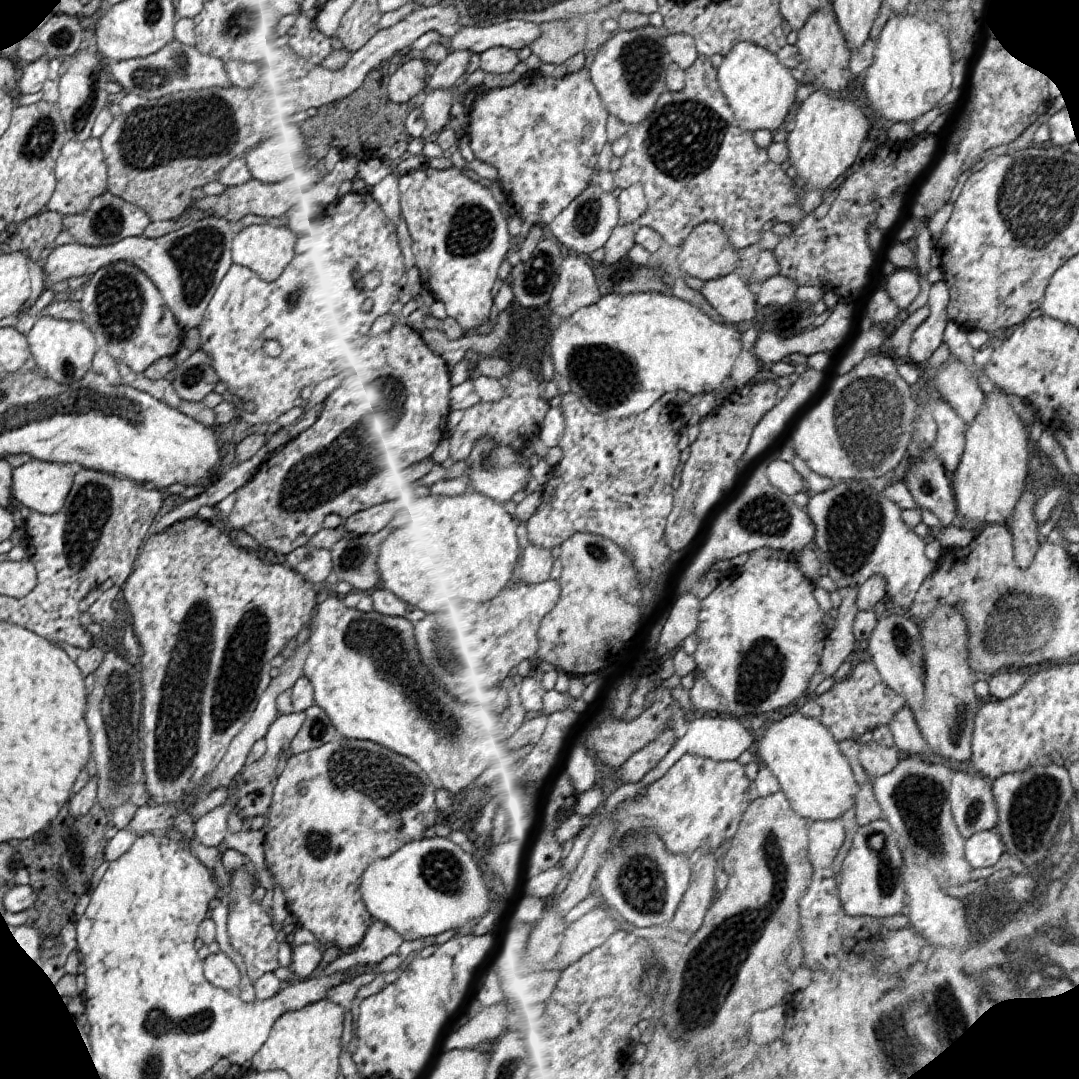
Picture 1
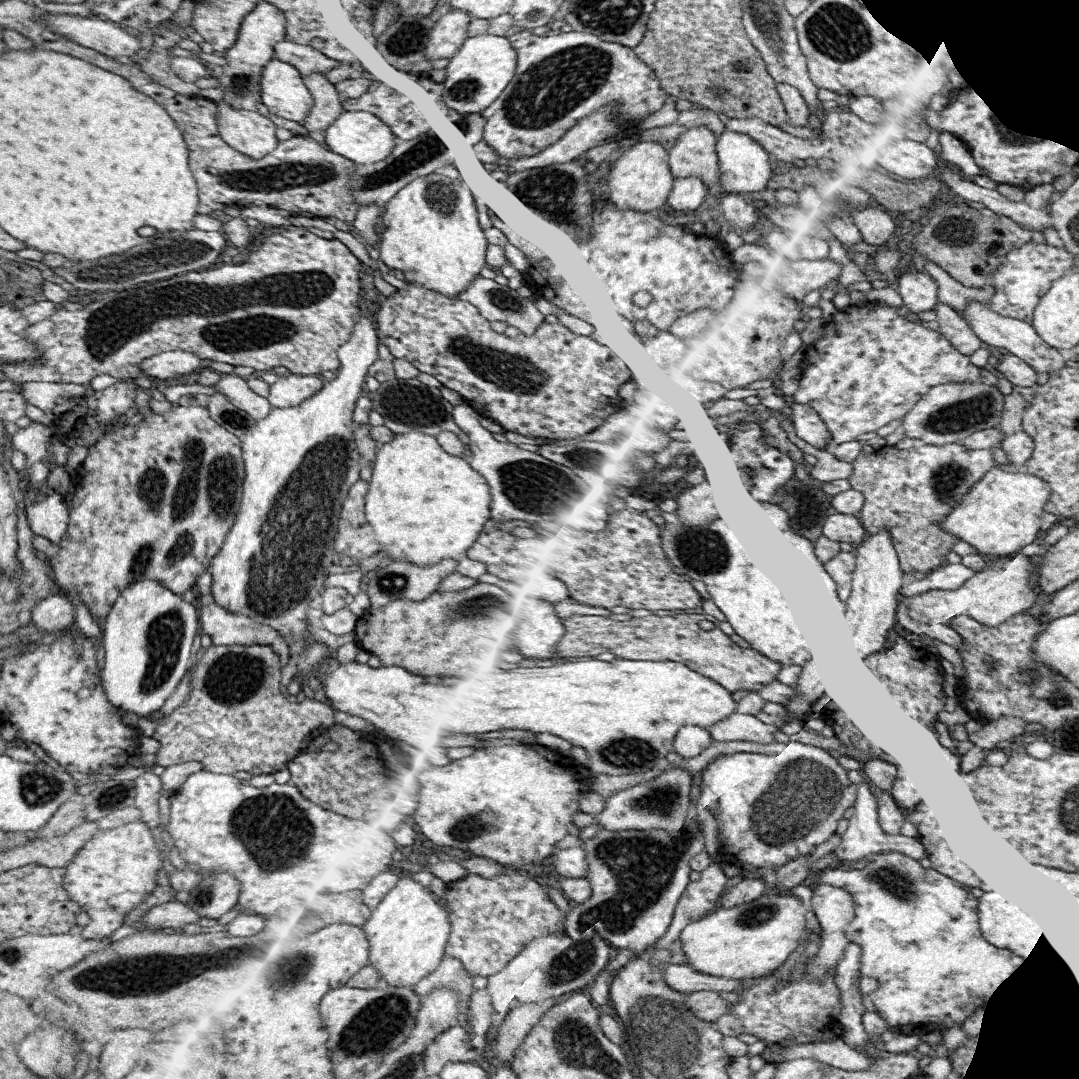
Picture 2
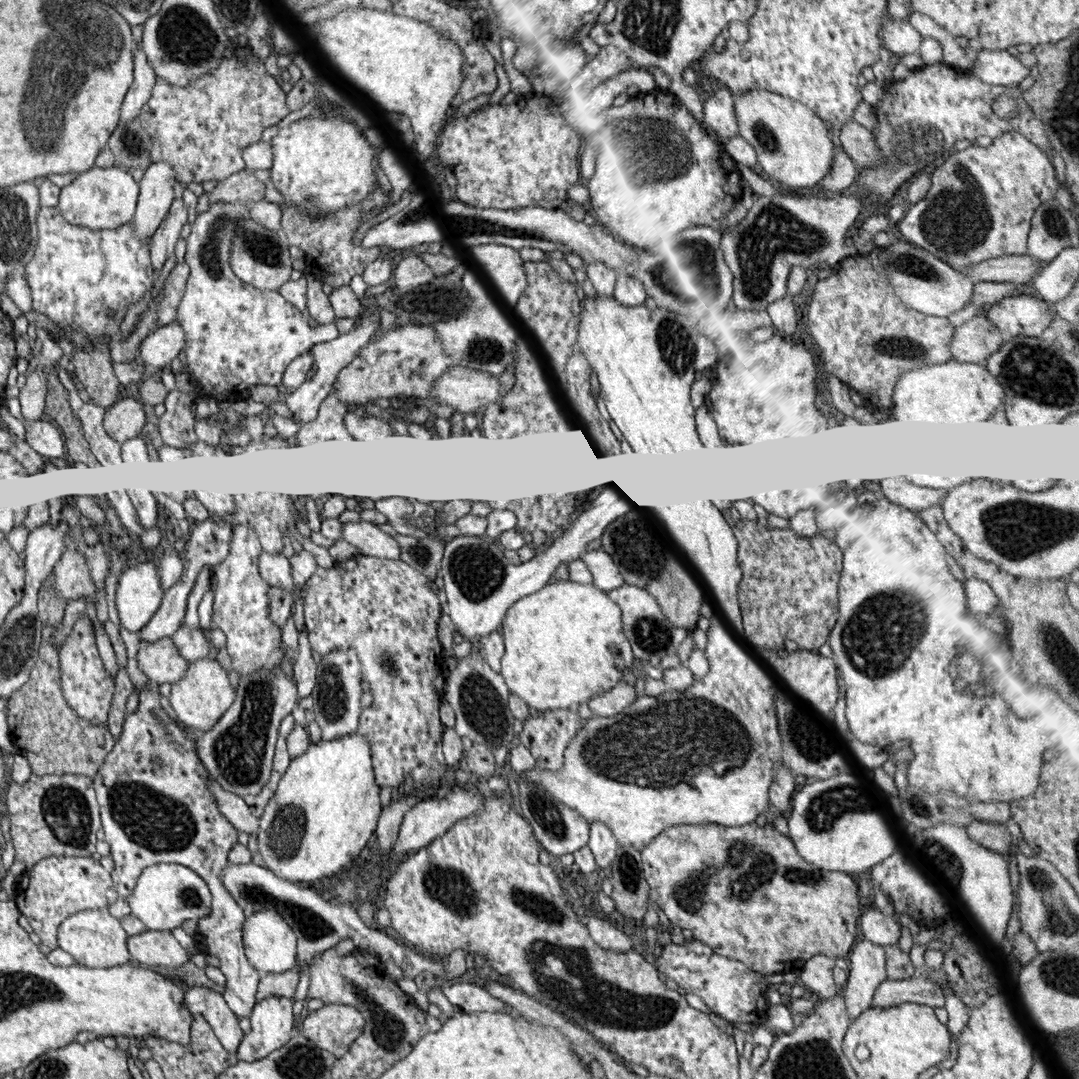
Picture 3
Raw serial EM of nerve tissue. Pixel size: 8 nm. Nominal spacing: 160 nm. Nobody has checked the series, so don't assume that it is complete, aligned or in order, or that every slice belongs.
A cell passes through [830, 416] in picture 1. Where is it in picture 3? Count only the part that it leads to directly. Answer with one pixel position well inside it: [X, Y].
[646, 165]

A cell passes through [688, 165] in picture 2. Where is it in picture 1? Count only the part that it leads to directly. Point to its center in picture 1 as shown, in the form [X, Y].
[252, 198]

